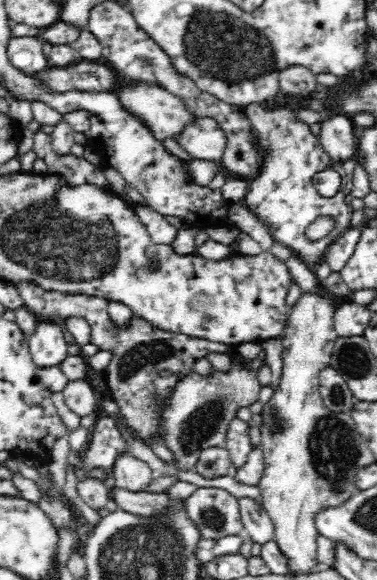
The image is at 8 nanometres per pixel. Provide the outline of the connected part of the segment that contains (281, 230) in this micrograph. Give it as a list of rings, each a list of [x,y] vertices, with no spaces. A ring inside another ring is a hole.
[[[258,103],[249,104],[245,113],[251,121],[256,140],[264,155],[263,170],[259,170],[249,180],[248,190],[242,199],[254,215],[270,230],[275,241],[292,250],[304,262],[320,264],[323,254],[339,235],[351,228],[351,214],[345,202],[347,190],[352,185],[351,176],[343,169],[343,164],[332,163],[331,157],[323,150],[318,136],[310,131],[310,126],[301,122],[293,110],[265,110]],[[326,169],[335,170],[341,180],[339,192],[331,198],[322,197],[313,185],[313,176]],[[329,216],[335,220],[335,226],[327,236],[310,241],[305,237],[305,230],[319,218]]]

